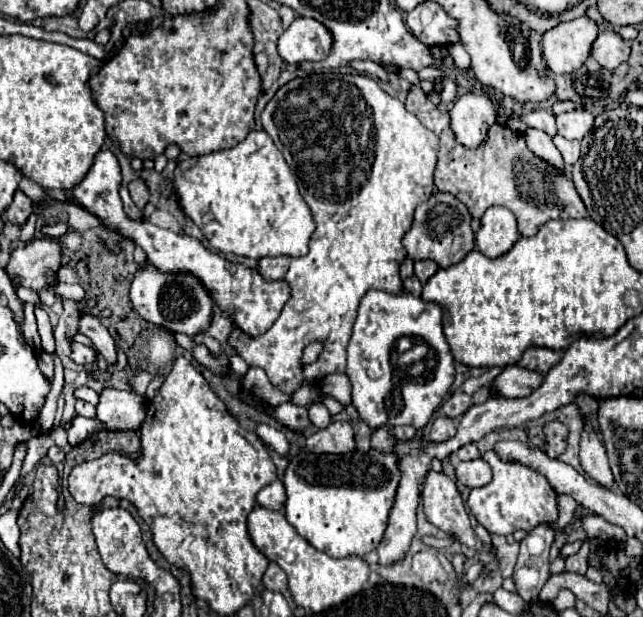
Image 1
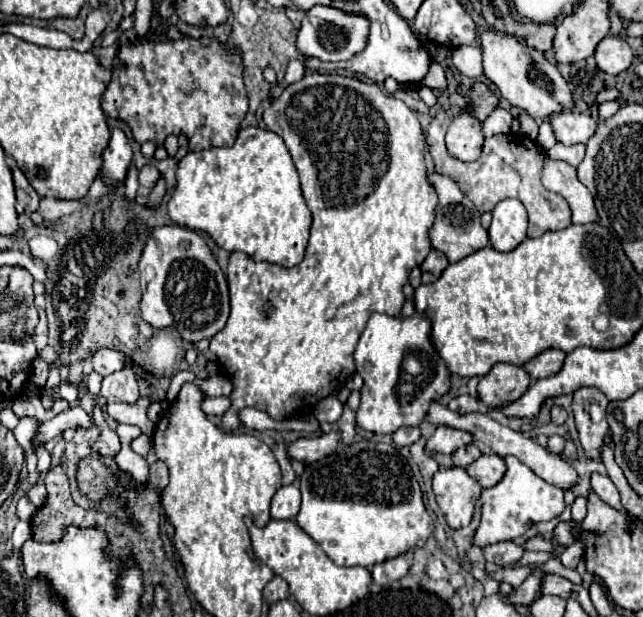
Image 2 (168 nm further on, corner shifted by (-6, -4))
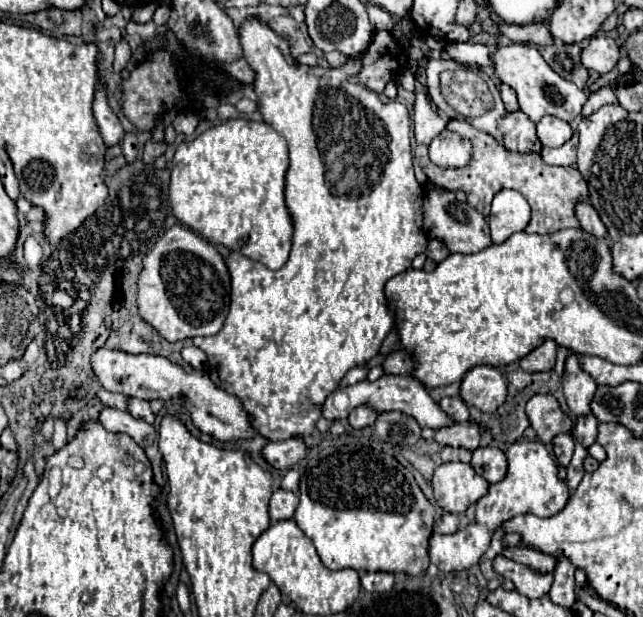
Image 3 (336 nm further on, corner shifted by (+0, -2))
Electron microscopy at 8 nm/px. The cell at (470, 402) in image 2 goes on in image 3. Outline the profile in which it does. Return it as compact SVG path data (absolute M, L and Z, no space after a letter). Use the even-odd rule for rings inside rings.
M444 397L438 405L452 421L468 421L468 407L460 397Z

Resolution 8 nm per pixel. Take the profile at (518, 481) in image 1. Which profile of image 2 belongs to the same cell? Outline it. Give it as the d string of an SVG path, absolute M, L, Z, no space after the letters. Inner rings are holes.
M512 455L504 457L504 463L506 463L506 475L502 477L502 481L490 489L484 489L480 495L482 521L474 535L474 543L478 547L498 541L514 541L516 537L526 533L528 525L536 525L540 521L550 521L554 517L560 517L566 509L562 489L556 489L554 485L542 481L536 473L532 473L532 469L522 465Z

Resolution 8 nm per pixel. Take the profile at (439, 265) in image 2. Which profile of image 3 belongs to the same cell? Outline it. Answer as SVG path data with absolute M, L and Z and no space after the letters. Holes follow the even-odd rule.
M430 239L428 249L426 249L426 255L428 255L430 259L434 259L436 263L440 263L442 259L446 259L446 257L450 255L450 251L448 251L448 247L446 247L444 241L440 241L440 239Z

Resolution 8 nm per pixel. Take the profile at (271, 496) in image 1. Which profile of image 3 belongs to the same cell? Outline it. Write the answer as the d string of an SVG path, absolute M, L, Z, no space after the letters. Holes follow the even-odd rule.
M284 489L274 491L274 495L270 499L270 521L278 523L284 519L292 519L296 507L298 507L298 495L296 493L284 491Z

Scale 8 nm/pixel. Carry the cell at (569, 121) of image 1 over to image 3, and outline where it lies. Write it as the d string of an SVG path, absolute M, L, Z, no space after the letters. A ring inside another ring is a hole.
M550 115L542 117L536 123L536 129L538 129L538 139L542 141L542 147L560 147L574 133L568 123L562 123L562 119L554 119Z

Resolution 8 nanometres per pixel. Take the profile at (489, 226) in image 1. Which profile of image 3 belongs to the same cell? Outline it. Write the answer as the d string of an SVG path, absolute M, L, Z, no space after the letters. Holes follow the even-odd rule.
M502 189L492 199L492 211L488 215L488 225L494 243L504 243L512 233L524 231L530 221L528 201L512 189Z

